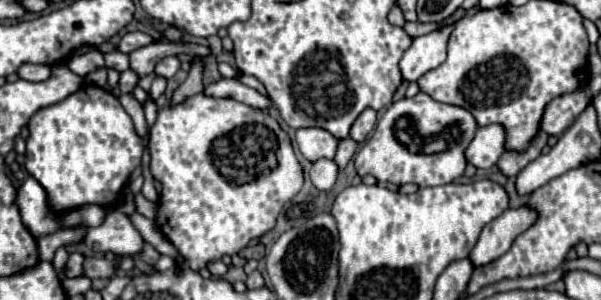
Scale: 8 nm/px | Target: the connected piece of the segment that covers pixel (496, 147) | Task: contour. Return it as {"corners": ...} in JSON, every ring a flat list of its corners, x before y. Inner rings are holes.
{"corners":[[498,124,478,128,472,144,466,150,466,158,476,168,490,168,498,162,500,154,506,150,506,130]]}

